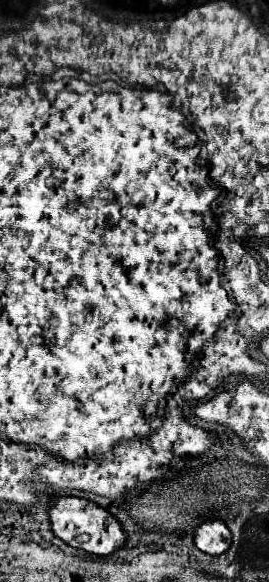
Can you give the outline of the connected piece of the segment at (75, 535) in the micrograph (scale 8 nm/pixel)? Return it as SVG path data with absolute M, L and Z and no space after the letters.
M52 496L50 502L52 502L52 506L48 510L50 530L68 546L92 552L96 556L112 554L124 546L124 532L122 532L120 524L104 508L100 508L88 500L82 500L82 498L72 498L72 496Z

